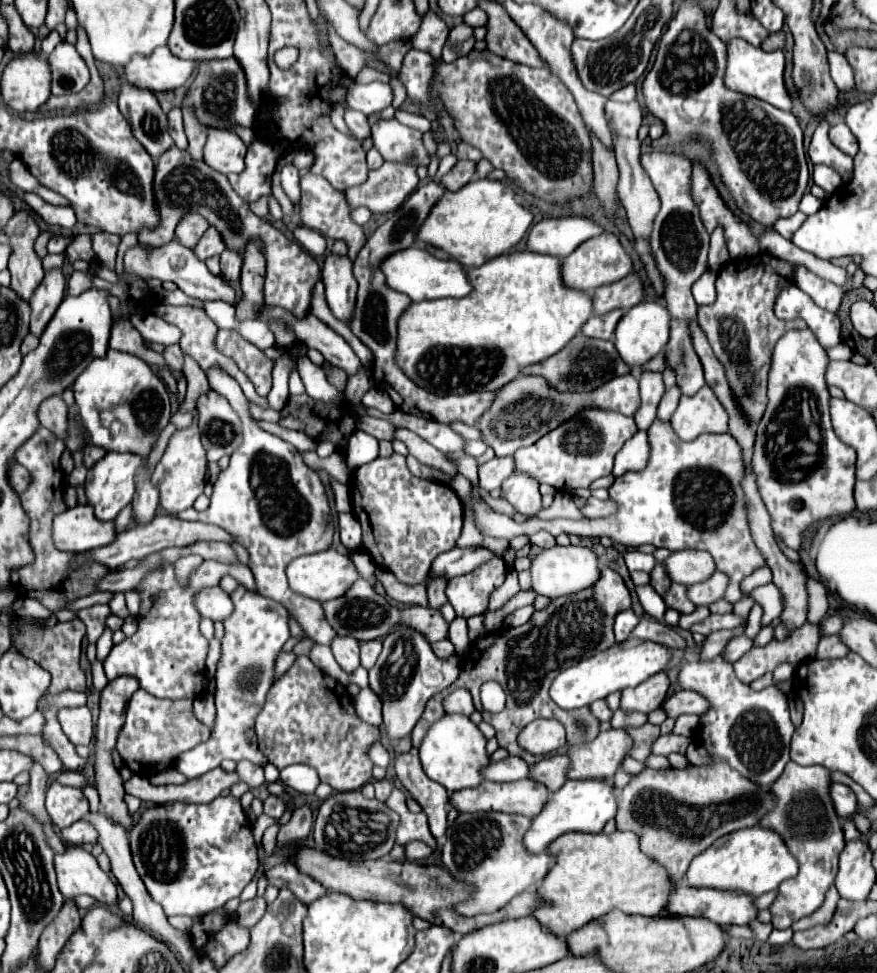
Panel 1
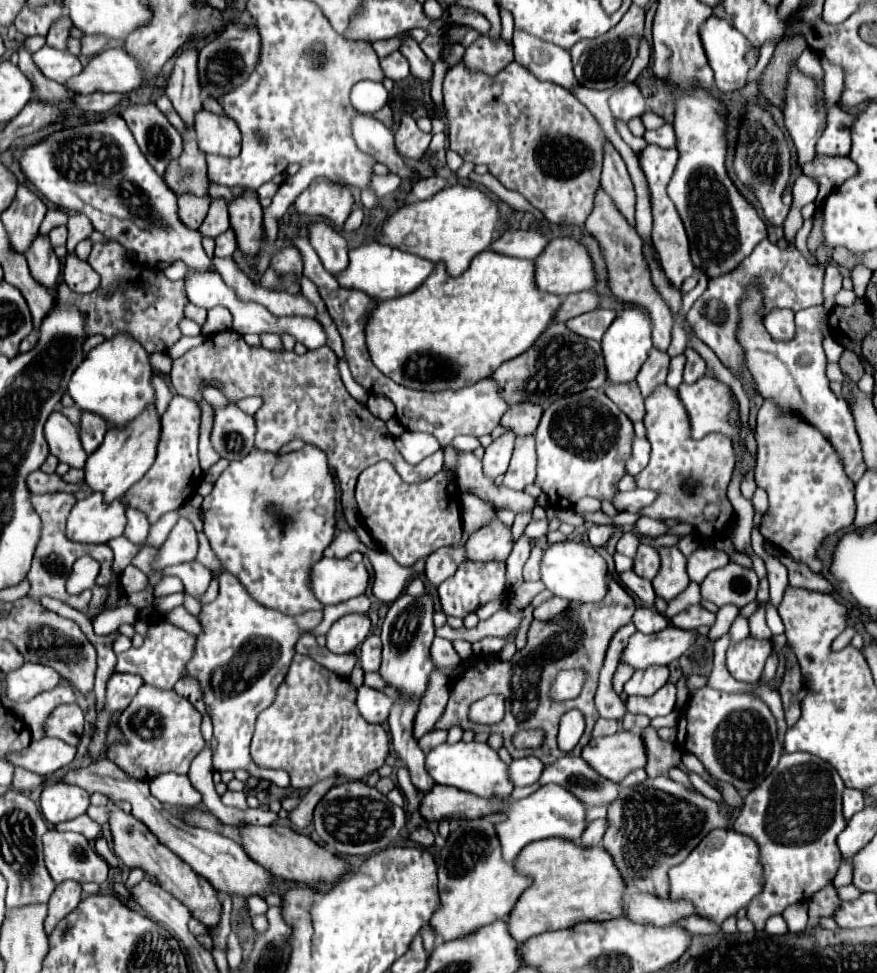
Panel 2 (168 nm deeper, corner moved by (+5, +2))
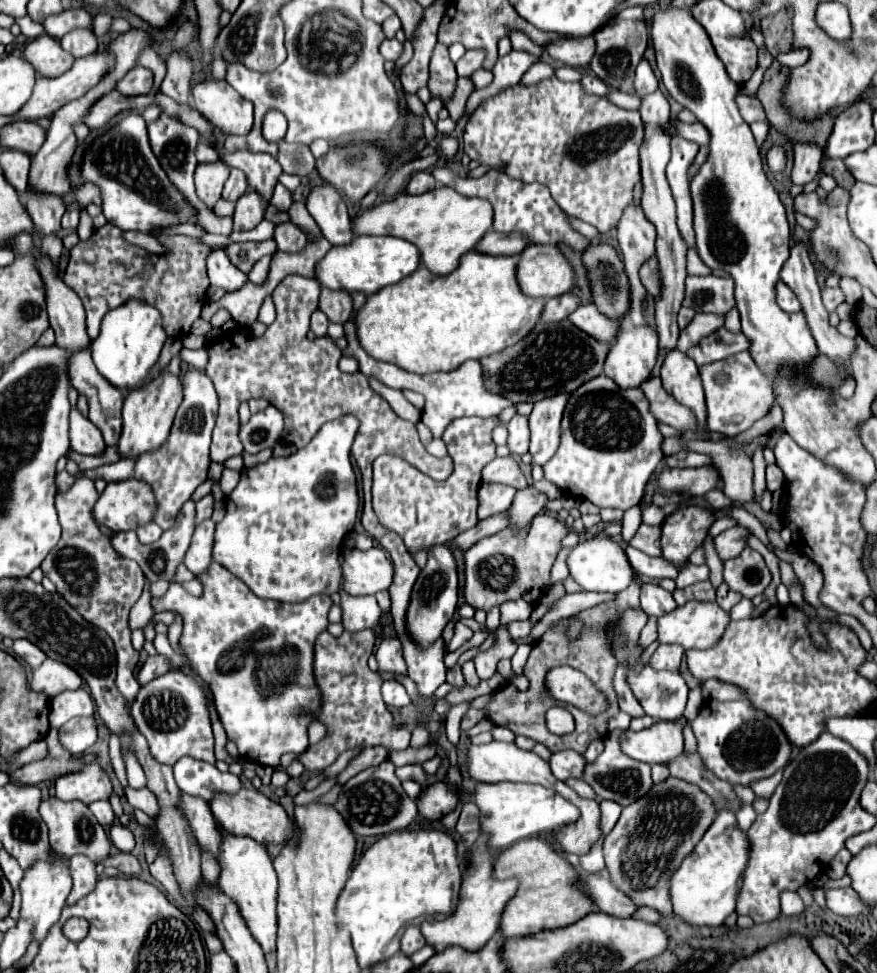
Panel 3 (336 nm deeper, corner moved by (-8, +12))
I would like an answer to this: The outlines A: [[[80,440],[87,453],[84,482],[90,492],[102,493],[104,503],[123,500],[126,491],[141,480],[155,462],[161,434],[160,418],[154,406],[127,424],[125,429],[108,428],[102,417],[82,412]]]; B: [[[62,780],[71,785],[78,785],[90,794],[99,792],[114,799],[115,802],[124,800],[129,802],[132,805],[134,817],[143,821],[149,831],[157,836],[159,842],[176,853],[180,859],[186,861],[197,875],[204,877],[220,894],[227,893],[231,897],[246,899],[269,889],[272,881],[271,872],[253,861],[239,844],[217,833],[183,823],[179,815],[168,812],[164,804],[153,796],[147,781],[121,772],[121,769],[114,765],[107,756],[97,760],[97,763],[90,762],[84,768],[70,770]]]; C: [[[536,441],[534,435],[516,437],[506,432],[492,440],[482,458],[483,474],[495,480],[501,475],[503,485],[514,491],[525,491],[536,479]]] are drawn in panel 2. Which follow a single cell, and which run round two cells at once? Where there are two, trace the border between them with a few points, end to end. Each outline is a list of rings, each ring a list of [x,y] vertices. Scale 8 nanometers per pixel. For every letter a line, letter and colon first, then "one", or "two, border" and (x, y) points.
A: two, border (108, 428), (102, 441), (88, 456)
B: one
C: two, border (516, 437), (513, 441), (513, 450), (508, 467), (504, 473)

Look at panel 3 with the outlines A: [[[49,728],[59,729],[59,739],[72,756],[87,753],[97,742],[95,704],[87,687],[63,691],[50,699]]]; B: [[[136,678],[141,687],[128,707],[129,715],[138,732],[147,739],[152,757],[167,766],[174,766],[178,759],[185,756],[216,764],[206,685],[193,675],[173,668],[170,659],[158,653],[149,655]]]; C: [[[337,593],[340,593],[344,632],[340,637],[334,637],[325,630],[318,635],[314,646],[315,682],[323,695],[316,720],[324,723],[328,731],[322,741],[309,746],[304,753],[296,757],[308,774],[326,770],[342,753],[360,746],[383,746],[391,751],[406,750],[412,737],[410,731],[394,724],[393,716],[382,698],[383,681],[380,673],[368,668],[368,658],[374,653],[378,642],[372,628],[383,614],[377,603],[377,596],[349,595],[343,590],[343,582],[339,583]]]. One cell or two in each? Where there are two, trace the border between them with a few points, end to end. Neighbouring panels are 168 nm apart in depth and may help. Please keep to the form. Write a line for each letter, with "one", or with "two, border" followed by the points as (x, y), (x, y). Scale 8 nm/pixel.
A: two, border (93, 715), (70, 717), (58, 728)
B: two, border (173, 669), (157, 676), (141, 685)
C: two, border (371, 628), (355, 632), (344, 630)

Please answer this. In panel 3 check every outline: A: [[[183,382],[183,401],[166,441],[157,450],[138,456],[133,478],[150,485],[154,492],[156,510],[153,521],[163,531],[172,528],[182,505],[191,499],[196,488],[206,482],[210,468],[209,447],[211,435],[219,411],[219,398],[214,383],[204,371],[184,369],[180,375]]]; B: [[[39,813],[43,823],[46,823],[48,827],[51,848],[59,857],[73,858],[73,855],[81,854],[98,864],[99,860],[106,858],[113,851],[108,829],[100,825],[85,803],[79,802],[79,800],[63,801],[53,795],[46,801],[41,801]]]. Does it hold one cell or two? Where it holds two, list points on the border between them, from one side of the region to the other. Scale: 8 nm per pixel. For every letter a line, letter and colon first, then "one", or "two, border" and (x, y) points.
A: one
B: one

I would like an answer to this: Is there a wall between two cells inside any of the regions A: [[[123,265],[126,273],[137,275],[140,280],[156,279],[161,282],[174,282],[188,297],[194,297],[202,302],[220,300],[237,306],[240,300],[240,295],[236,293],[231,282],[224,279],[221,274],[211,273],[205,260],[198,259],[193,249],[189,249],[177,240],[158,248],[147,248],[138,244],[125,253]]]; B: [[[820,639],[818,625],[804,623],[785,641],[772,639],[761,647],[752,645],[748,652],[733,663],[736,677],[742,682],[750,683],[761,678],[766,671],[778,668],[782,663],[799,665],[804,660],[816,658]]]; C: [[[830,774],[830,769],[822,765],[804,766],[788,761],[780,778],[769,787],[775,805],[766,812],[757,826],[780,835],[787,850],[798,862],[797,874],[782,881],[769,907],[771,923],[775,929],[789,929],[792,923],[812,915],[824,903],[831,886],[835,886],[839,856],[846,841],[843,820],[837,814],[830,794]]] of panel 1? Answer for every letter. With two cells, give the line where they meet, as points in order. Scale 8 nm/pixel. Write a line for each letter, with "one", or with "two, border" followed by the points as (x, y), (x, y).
A: one
B: one
C: one

